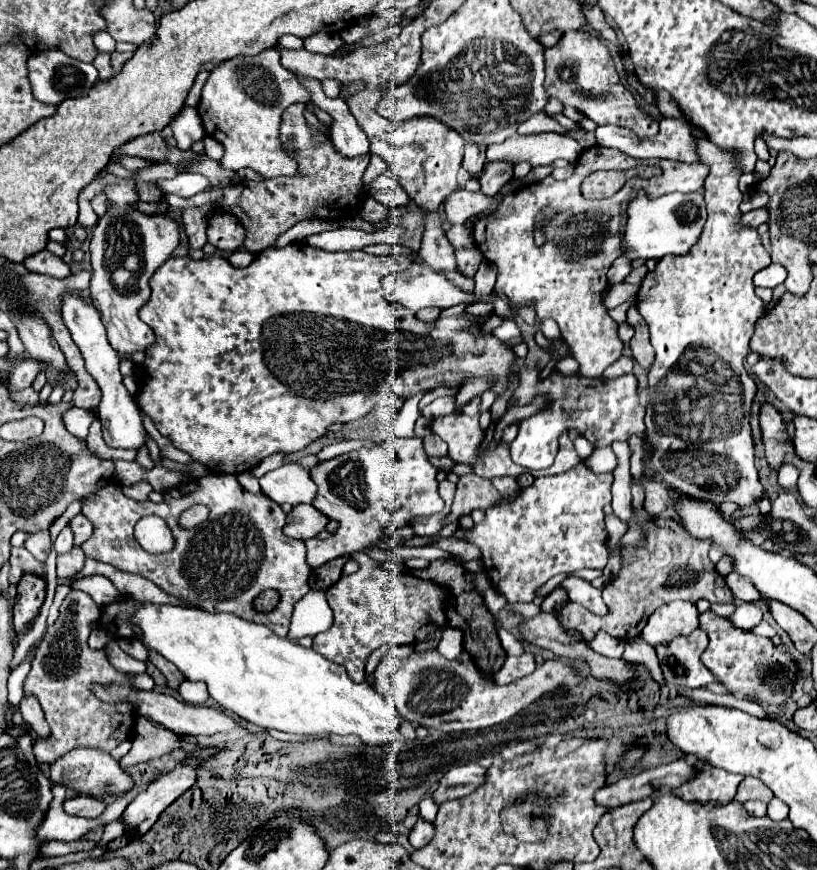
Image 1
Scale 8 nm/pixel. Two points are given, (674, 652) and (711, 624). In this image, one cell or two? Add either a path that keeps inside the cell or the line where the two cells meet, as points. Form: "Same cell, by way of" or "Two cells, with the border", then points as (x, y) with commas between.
Two cells, with the border (699, 628), (705, 631), (709, 640), (705, 652), (701, 655), (701, 661), (713, 673)

